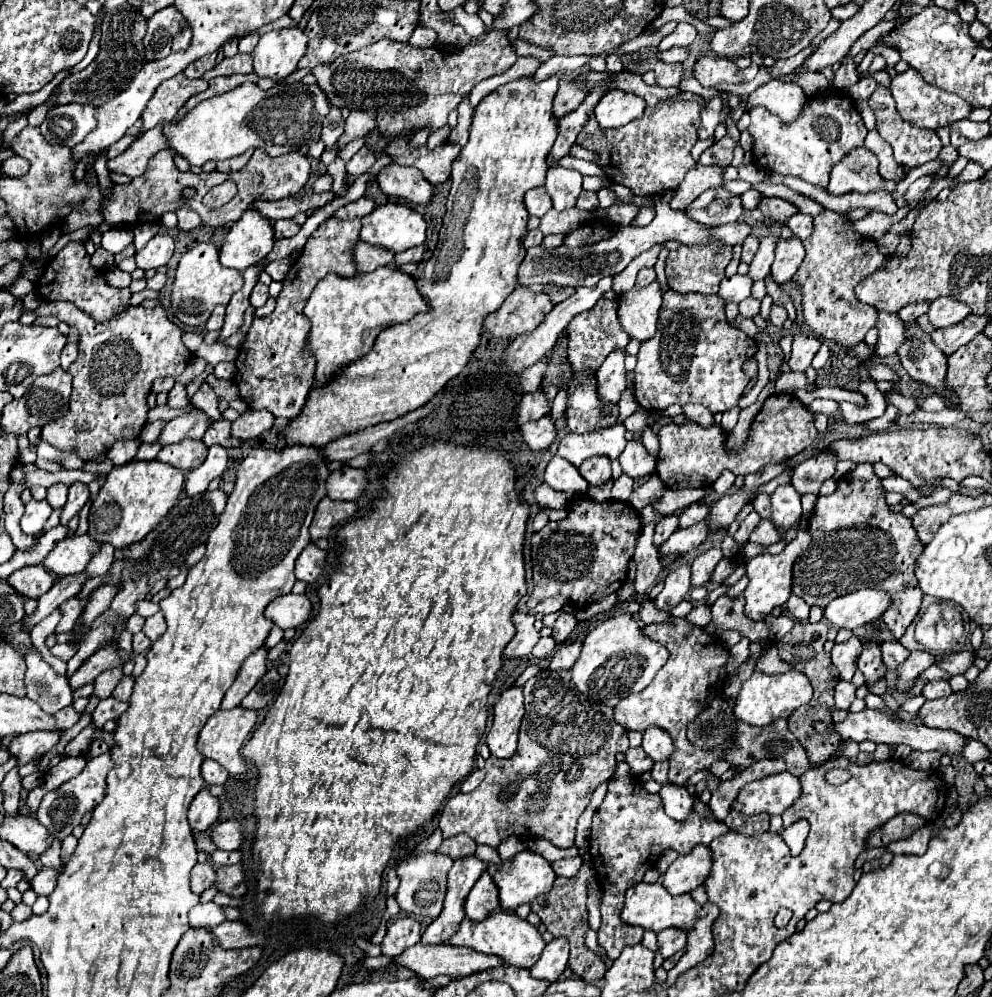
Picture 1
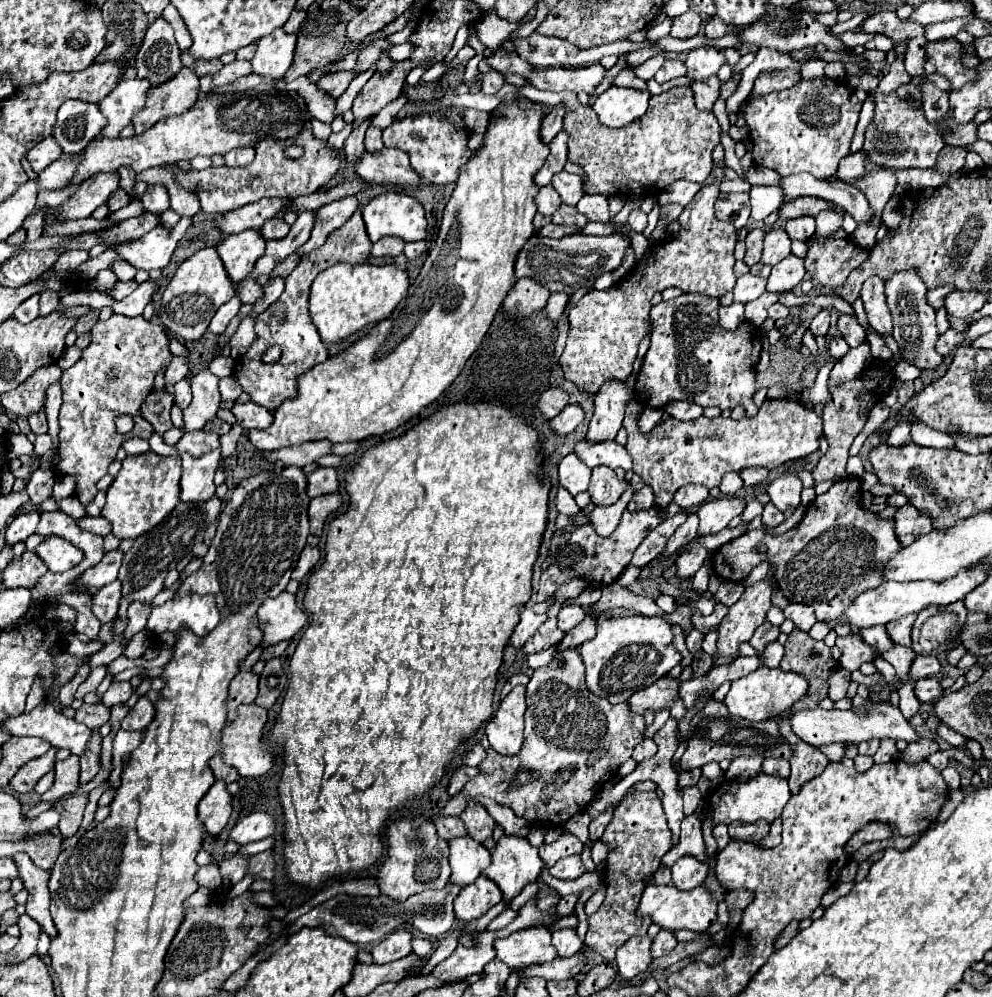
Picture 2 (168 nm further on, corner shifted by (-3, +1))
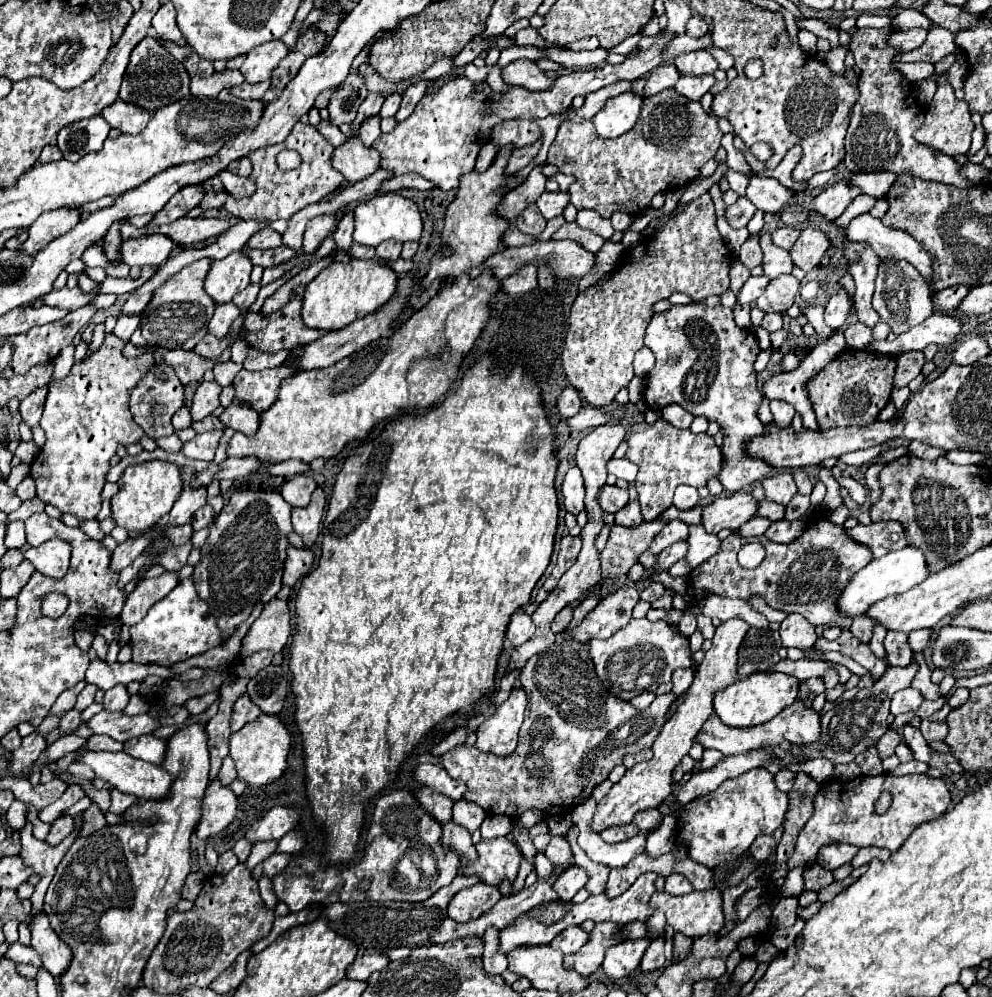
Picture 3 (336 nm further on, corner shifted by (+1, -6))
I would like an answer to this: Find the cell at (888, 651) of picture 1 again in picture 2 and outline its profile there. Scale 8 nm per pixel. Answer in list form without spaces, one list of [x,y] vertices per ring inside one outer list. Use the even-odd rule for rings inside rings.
[[[871,626],[871,628],[863,628],[861,630],[861,636],[863,640],[873,646],[877,652],[885,652],[889,650],[891,646],[895,646],[891,640],[889,640],[889,634],[885,630],[885,626]]]

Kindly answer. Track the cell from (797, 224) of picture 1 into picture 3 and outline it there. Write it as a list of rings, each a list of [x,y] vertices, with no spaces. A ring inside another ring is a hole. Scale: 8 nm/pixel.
[[[781,227],[781,229],[775,229],[771,235],[773,235],[773,243],[781,249],[791,249],[793,243],[797,241],[799,237],[799,229],[793,229],[793,227]]]

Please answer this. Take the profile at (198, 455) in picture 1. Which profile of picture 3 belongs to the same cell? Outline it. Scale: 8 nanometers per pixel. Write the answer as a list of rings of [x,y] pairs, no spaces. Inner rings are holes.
[[[209,431],[209,433],[195,435],[191,441],[187,441],[183,445],[183,455],[189,459],[213,461],[221,437],[223,437],[223,431]]]

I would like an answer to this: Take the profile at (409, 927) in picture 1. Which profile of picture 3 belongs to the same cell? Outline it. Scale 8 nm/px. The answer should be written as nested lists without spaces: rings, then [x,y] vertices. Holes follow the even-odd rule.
[[[359,955],[351,963],[345,977],[365,981],[373,971],[383,971],[389,965],[389,959],[385,955]]]

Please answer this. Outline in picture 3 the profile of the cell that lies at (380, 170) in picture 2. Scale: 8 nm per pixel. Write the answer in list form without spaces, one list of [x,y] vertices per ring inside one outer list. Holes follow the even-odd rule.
[[[347,139],[341,147],[333,151],[333,167],[345,175],[349,183],[357,183],[359,179],[369,177],[379,169],[381,155],[373,147],[365,147],[361,139]]]

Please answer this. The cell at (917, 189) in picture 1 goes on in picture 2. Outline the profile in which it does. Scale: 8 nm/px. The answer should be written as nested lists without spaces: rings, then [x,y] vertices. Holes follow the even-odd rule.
[[[945,146],[939,156],[937,156],[937,164],[933,166],[935,172],[939,174],[955,174],[963,168],[965,164],[965,156],[967,150],[965,148],[957,148],[957,146]]]

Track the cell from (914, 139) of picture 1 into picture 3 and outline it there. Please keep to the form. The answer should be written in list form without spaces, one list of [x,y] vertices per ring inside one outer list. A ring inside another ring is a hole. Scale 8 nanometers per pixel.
[[[865,27],[853,37],[849,49],[855,55],[857,69],[861,69],[859,89],[861,95],[851,111],[851,123],[845,137],[845,167],[851,173],[869,171],[893,171],[897,175],[911,173],[927,181],[941,181],[961,189],[975,187],[973,181],[961,175],[961,163],[953,157],[929,149],[913,139],[913,133],[923,125],[925,114],[913,95],[911,85],[903,85],[905,77],[893,67],[893,57],[899,55],[895,47],[889,47],[891,27]]]

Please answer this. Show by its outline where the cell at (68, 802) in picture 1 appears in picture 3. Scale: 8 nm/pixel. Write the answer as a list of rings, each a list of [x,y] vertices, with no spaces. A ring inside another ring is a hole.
[[[63,815],[63,817],[59,817],[53,825],[51,825],[51,829],[49,829],[49,835],[47,835],[47,843],[49,845],[59,845],[71,831],[73,831],[73,817],[71,815]]]

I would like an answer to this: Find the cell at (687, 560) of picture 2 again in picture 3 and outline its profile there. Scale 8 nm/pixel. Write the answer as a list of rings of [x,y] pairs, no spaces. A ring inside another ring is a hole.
[[[691,525],[689,527],[689,551],[687,551],[687,561],[691,565],[691,569],[695,569],[697,565],[701,565],[703,561],[707,561],[709,557],[713,557],[719,551],[719,537],[713,533],[707,533],[703,525]]]

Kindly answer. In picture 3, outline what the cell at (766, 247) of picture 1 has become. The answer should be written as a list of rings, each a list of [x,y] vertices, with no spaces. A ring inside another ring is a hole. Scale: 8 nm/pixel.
[[[761,233],[759,235],[759,243],[761,243],[761,249],[765,253],[763,271],[765,271],[765,275],[769,279],[777,279],[779,275],[791,273],[793,261],[791,261],[789,251],[785,251],[781,247],[775,247],[773,241],[771,241],[771,233]]]

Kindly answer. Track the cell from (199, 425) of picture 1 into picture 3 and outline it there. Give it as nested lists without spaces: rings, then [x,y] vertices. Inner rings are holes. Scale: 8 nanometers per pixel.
[[[201,381],[195,397],[193,397],[193,407],[191,407],[191,417],[193,421],[201,421],[207,415],[213,413],[213,409],[219,407],[219,393],[221,393],[221,385],[217,381]]]

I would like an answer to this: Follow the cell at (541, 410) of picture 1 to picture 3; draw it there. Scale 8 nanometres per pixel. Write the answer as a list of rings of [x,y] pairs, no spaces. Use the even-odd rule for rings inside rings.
[[[565,387],[563,393],[559,395],[559,401],[557,401],[557,409],[563,417],[573,417],[579,413],[579,409],[583,407],[583,401],[579,397],[579,391],[575,387]]]

